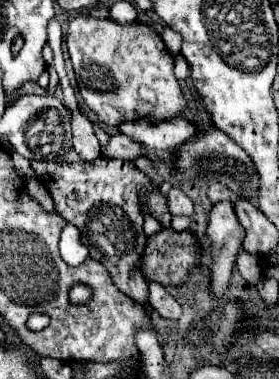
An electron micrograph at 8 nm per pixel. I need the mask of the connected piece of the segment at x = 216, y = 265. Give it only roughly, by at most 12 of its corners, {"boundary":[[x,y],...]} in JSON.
{"boundary":[[233,202],[209,212],[213,242],[213,294],[221,296],[231,278],[243,226]]}

